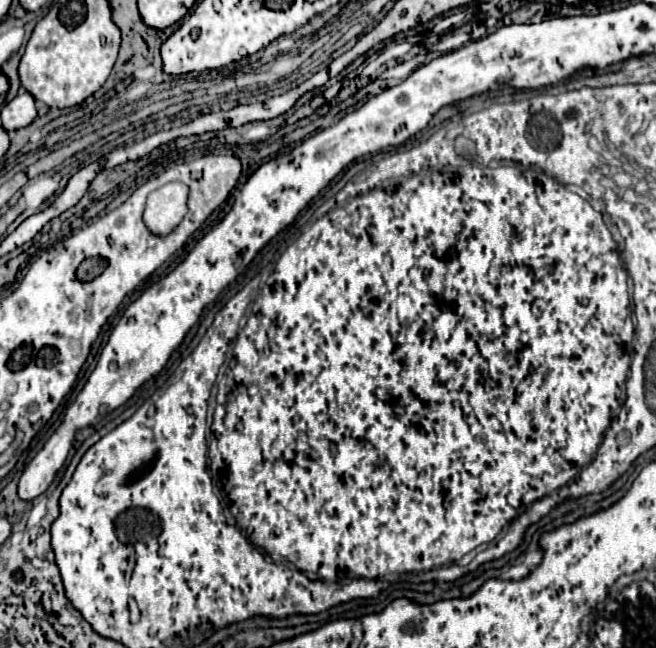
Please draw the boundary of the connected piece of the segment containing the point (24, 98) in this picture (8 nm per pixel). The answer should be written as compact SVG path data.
M23 88L1 110L1 122L7 132L29 126L35 120L35 116L37 116L35 98L31 98L31 94L27 94L27 90L23 90Z

